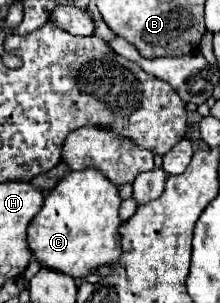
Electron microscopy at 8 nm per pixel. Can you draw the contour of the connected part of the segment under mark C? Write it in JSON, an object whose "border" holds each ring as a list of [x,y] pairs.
{"border":[[[97,168],[69,172],[49,192],[41,212],[29,224],[29,248],[45,266],[83,278],[101,264],[115,262],[121,254],[121,196],[117,186]]]}

